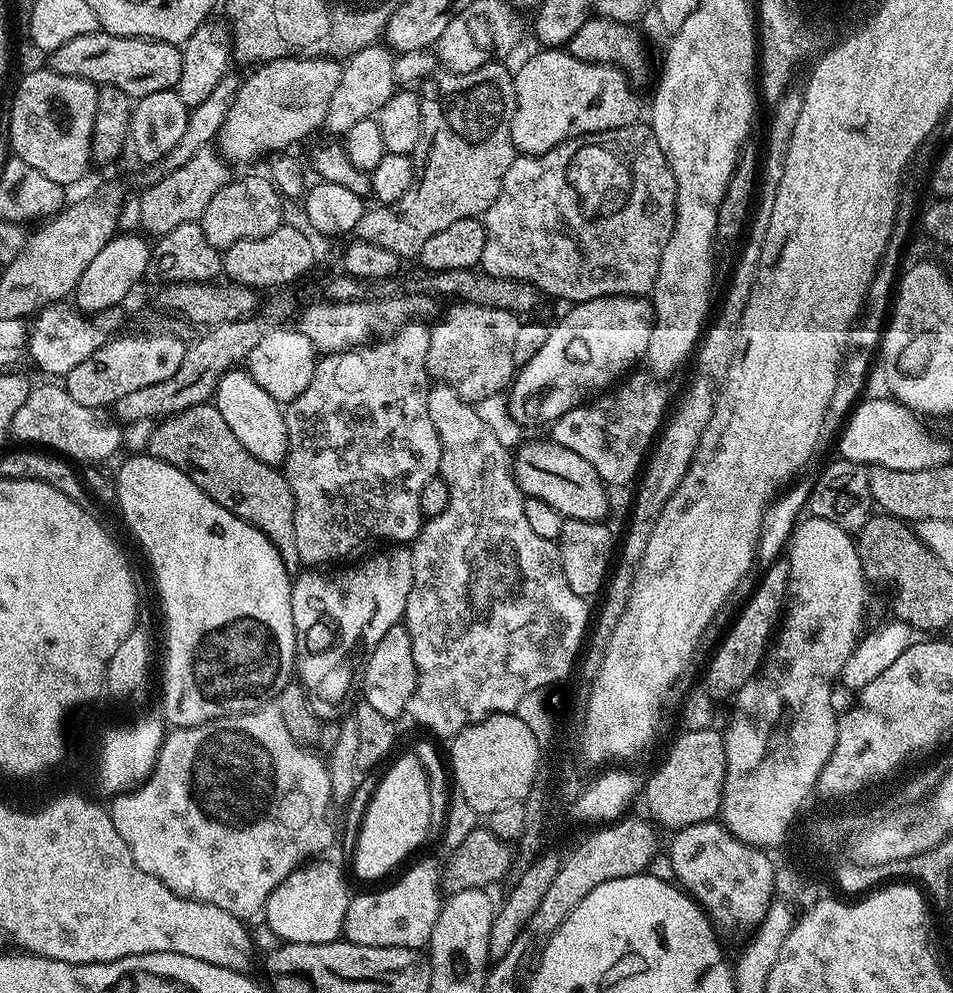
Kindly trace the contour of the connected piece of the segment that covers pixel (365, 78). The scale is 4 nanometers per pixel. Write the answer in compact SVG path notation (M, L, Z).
M377 42L358 50L353 56L347 57L340 73L340 81L330 97L324 123L327 131L343 134L354 126L354 122L362 122L367 116L375 117L382 106L397 91L397 82L393 77L394 53L391 48Z

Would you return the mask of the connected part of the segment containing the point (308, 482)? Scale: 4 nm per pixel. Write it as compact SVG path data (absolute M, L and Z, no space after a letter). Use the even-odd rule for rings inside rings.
M409 322L371 346L321 355L310 386L284 408L288 459L282 471L294 494L294 546L301 565L335 565L340 562L335 560L350 555L367 540L408 546L420 533L422 486L439 473L442 458L438 430L430 422L428 409L426 350L430 346L430 328L424 324Z

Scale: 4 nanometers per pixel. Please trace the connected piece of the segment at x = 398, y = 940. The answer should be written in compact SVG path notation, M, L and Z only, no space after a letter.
M432 858L414 865L413 868L407 868L405 867L399 873L401 876L389 888L380 888L377 892L364 892L361 896L353 895L349 899L344 919L343 939L354 942L358 946L382 946L383 948L415 948L420 950L427 945L430 934L434 930L434 922L438 922L438 914L440 913L442 872L437 861Z

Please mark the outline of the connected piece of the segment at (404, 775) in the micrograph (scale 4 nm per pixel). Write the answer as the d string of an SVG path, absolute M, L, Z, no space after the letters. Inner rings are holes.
M416 755L398 756L387 765L388 773L381 778L360 824L360 837L356 840L356 857L352 864L364 880L376 880L391 868L399 869L405 863L403 860L423 840L429 839L430 786L426 782L426 774Z

